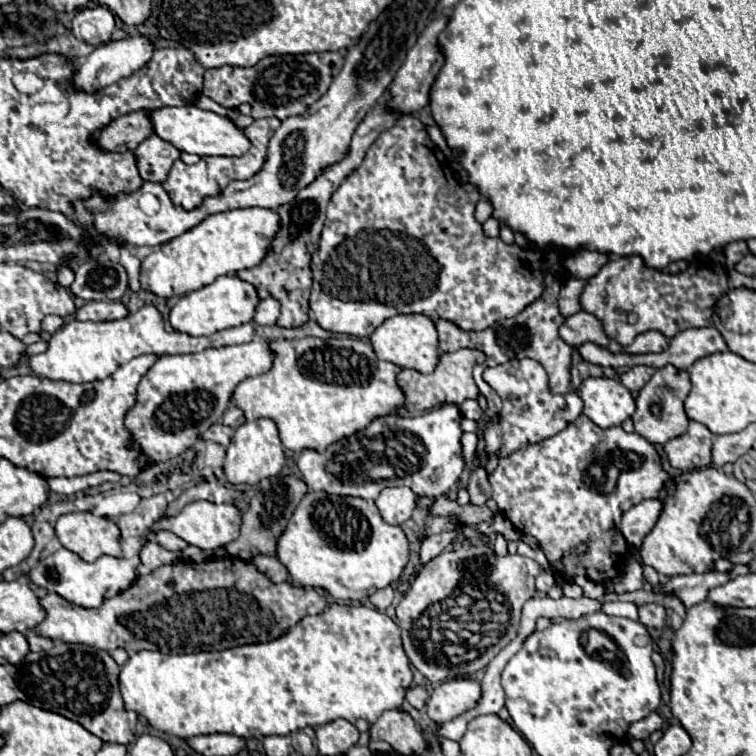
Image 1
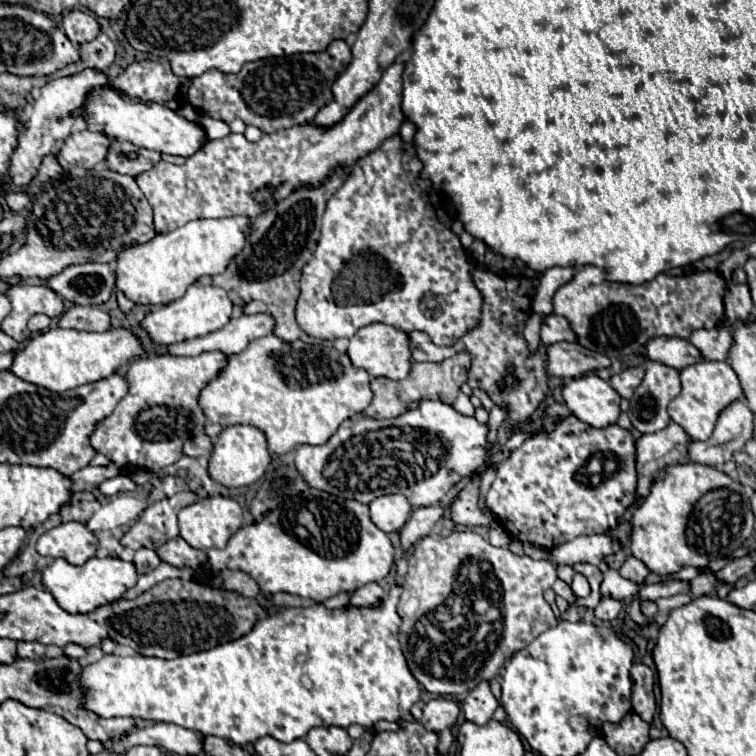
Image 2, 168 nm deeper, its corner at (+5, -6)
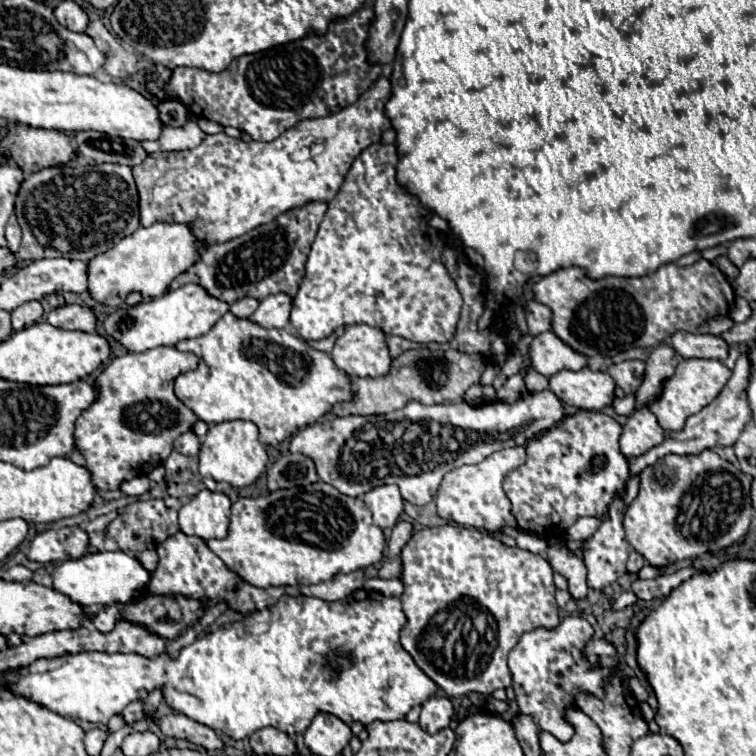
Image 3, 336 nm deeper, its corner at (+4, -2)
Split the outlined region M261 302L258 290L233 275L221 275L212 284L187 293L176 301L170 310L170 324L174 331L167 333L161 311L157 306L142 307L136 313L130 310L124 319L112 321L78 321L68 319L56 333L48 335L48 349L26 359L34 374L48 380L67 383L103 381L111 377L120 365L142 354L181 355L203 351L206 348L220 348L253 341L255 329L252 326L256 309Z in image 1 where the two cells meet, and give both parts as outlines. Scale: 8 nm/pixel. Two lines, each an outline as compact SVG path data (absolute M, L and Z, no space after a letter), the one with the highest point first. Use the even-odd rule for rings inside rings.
M236 274L221 275L212 284L181 296L170 310L170 324L176 331L195 337L209 337L217 331L253 322L260 302L258 290L252 283L240 279Z
M151 305L152 307L138 309L136 313L130 310L129 315L124 319L112 321L78 321L72 317L65 322L64 326L57 329L56 333L48 335L47 351L26 359L27 365L35 375L47 377L48 380L75 384L103 381L111 377L120 365L142 354L190 355L206 348L249 343L256 337L254 326L251 323L243 323L239 327L217 331L209 337L195 337L176 330L167 333L164 329L161 311L157 310L156 305Z

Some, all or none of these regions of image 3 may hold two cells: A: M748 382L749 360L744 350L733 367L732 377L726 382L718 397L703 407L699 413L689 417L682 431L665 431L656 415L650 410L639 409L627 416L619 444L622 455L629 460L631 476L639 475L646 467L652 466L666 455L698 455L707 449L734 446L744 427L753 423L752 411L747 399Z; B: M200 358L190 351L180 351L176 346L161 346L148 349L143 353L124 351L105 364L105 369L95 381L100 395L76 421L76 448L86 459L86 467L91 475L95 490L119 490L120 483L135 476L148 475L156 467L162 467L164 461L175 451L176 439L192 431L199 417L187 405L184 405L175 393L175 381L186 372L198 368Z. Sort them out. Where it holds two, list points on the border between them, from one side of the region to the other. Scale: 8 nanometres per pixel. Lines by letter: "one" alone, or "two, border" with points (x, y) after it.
A: two, border (668, 432), (662, 442), (653, 446), (644, 454), (632, 457), (629, 460)
B: one

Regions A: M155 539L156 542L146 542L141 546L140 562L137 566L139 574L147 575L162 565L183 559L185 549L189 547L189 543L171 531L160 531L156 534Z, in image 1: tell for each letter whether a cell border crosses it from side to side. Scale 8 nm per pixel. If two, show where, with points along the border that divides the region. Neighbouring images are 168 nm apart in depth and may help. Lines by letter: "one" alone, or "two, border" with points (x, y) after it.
A: two, border (156, 542), (169, 550), (182, 553)

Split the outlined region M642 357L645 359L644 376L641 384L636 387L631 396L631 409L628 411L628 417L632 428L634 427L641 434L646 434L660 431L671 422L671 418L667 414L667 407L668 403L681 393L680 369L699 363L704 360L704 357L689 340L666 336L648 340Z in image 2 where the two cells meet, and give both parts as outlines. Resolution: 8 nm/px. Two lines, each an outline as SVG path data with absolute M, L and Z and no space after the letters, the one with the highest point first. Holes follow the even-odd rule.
M666 336L648 340L642 357L645 360L660 361L677 370L704 360L699 349L692 346L689 340Z
M645 360L643 379L630 399L631 409L628 411L628 417L632 428L634 427L641 434L646 434L655 433L666 427L671 422L667 414L668 403L681 393L681 389L680 370L660 361Z

